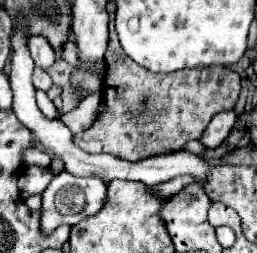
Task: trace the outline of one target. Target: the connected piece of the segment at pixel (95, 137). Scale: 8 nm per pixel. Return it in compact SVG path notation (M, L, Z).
M115 30L111 32L115 42L115 58L107 60L107 74L105 74L105 112L99 114L95 124L81 134L75 134L75 144L89 152L89 154L113 154L119 158L127 158L131 162L143 160L147 156L167 154L181 150L189 140L199 140L205 132L213 114L229 110L235 106L239 92L241 92L241 76L225 66L209 66L209 68L185 68L181 72L171 74L153 74L139 64L133 64L129 56L125 56Z

